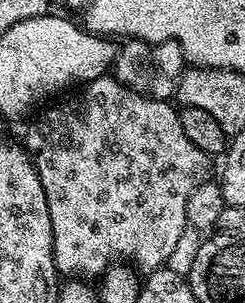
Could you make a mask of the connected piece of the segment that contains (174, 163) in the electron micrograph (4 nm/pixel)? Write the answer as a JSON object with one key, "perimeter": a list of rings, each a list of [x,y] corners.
{"perimeter":[[[108,74],[96,80],[91,80],[78,90],[59,98],[64,98],[64,100],[56,99],[54,102],[48,103],[42,109],[44,112],[41,113],[42,111],[40,111],[34,117],[36,120],[27,128],[25,151],[32,162],[35,163],[35,169],[41,178],[41,190],[45,190],[45,202],[49,206],[49,222],[53,230],[53,258],[55,259],[55,269],[59,271],[60,277],[102,277],[103,273],[118,261],[115,260],[118,256],[123,259],[120,261],[134,266],[140,273],[153,273],[166,265],[167,259],[177,247],[177,242],[180,241],[183,233],[188,231],[185,206],[189,206],[189,194],[193,190],[197,190],[197,186],[212,175],[212,157],[207,156],[205,150],[193,146],[193,142],[189,142],[185,130],[181,130],[181,118],[174,103],[172,103],[173,105],[166,104],[163,100],[154,100],[153,97],[142,96],[141,93],[143,92],[127,87],[114,75]]]}

